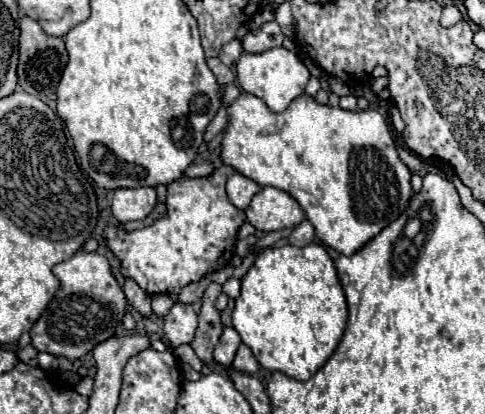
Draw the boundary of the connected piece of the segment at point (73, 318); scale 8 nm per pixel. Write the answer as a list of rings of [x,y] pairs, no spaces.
[[[79,250],[67,262],[61,262],[53,268],[53,274],[59,278],[61,288],[49,302],[47,310],[31,328],[31,344],[39,352],[49,352],[53,356],[81,358],[91,348],[123,330],[121,318],[127,312],[127,298],[109,270],[107,258],[91,252]]]

